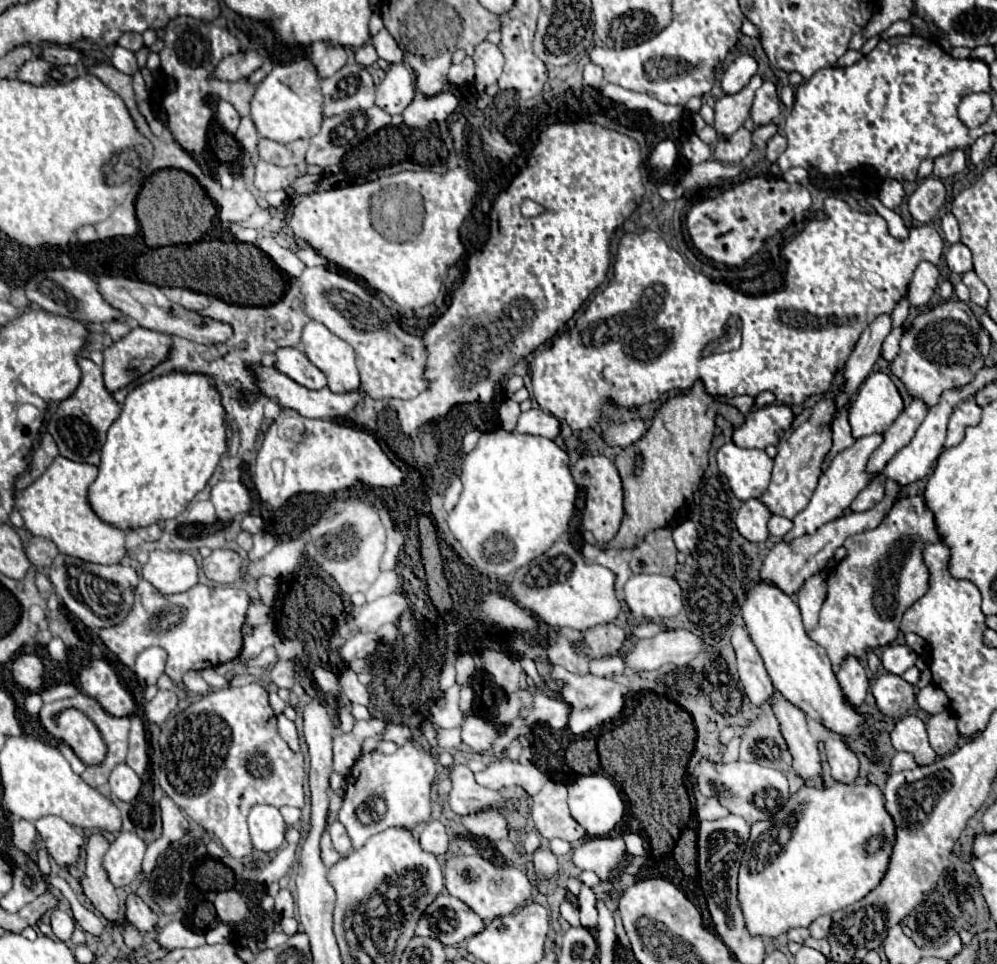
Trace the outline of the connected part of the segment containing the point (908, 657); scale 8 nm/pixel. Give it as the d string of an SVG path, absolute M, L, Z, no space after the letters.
M899 644L887 646L881 656L883 668L891 674L903 674L907 668L911 668L915 664L915 660L917 660L917 654L905 644L903 646L899 646Z

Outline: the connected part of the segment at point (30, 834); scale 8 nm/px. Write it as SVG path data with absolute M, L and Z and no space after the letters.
M15 818L13 822L13 844L21 850L21 852L31 852L37 844L37 830L31 822L27 820L19 820Z

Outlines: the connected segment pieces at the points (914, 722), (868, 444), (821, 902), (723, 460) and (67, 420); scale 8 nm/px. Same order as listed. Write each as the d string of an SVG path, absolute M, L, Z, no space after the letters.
M907 714L905 718L899 718L895 722L895 728L891 732L891 744L895 750L905 750L915 754L917 764L931 764L933 760L937 760L927 742L923 720L913 714Z
M871 434L865 438L855 440L855 444L843 452L839 452L833 462L829 464L829 468L823 472L823 476L819 478L819 486L811 498L811 502L807 504L805 510L801 510L801 514L797 514L793 518L793 528L783 536L783 542L793 542L795 538L801 538L805 534L815 534L825 522L831 522L839 516L845 514L845 510L851 506L853 498L869 484L871 474L865 472L865 464L867 458L871 456L871 452L881 444L881 434Z
M841 784L829 788L803 786L771 820L755 822L739 868L739 902L753 936L779 936L793 926L809 926L817 916L833 914L875 890L889 868L895 842L895 822L885 810L877 784Z
M725 442L717 452L717 466L727 476L733 494L743 502L759 498L771 480L773 460L765 450L741 448L735 442Z
M83 356L77 362L79 362L79 366L83 370L81 384L75 390L75 394L69 396L67 400L63 400L61 406L55 410L55 414L47 422L47 432L55 438L61 456L65 456L65 458L69 458L73 462L87 462L87 464L99 466L101 448L105 444L107 430L119 418L121 406L107 392L107 388L103 384L101 368L95 366L89 358L83 358Z

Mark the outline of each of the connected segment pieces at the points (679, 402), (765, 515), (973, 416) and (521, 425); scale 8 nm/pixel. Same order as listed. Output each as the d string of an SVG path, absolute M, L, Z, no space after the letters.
M697 380L685 394L677 394L677 396L669 398L667 402L663 402L655 410L651 426L645 432L645 436L641 436L635 444L621 450L615 464L617 464L621 480L623 480L625 516L623 516L621 528L619 528L617 536L613 538L611 546L615 546L615 548L633 548L649 530L655 530L655 528L661 528L661 526L669 524L669 520L673 518L677 508L685 502L685 494L693 494L693 490L697 488L697 482L701 482L701 474L707 470L707 464L709 464L707 462L707 452L709 452L709 446L711 446L715 420L717 420L719 414L725 420L733 422L735 426L741 426L745 422L745 416L735 406L731 406L727 402L717 402L715 396L711 396L705 390L703 382Z
M749 500L741 504L735 518L735 526L739 534L749 542L765 542L769 538L769 532L767 532L769 516L771 512L761 502Z
M965 400L965 402L959 402L949 418L949 428L947 428L947 440L945 440L945 448L953 448L957 446L963 436L965 436L965 430L967 426L975 426L979 424L979 418L981 418L981 408L977 406L975 400Z
M531 408L527 412L521 412L515 430L525 432L525 434L539 434L545 438L555 438L559 434L559 420L555 416L545 414L543 410Z

